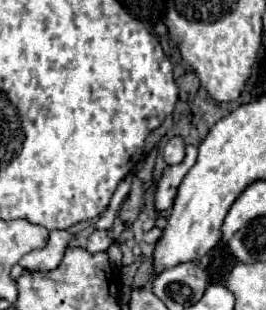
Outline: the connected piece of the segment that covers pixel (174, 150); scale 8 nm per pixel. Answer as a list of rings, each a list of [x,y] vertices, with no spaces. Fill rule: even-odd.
[[[171,137],[167,141],[167,145],[163,147],[163,155],[165,155],[167,165],[181,163],[183,157],[185,157],[185,141],[183,141],[183,137]]]

